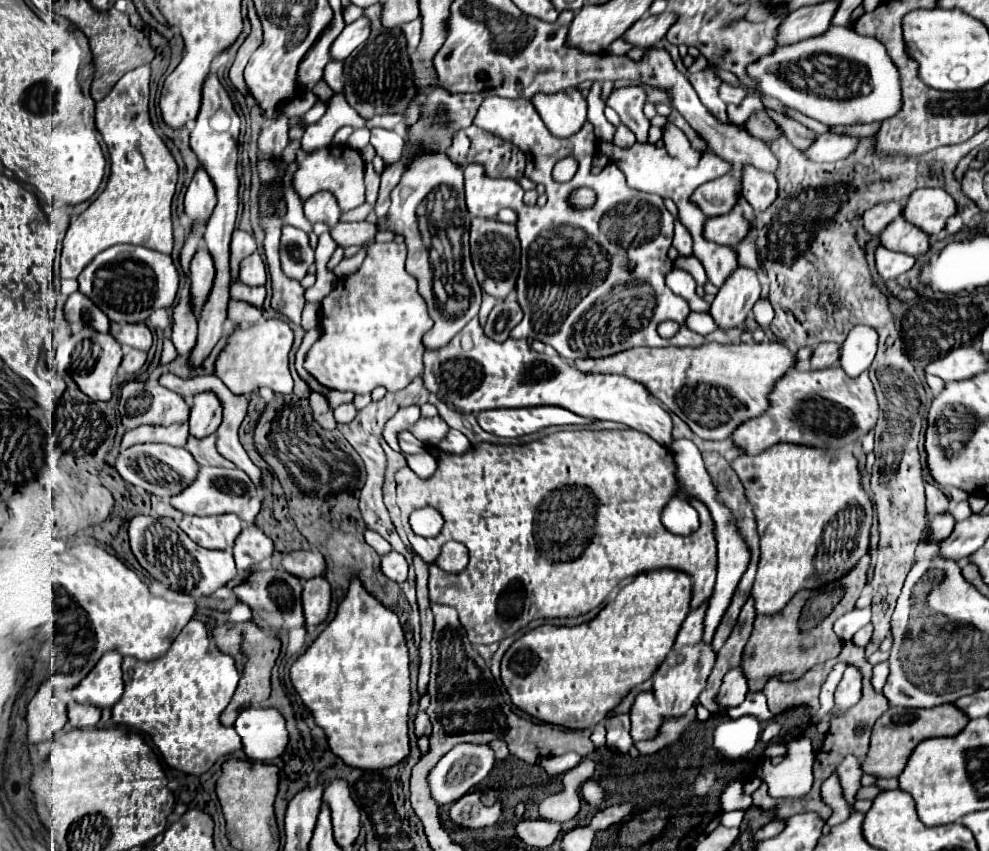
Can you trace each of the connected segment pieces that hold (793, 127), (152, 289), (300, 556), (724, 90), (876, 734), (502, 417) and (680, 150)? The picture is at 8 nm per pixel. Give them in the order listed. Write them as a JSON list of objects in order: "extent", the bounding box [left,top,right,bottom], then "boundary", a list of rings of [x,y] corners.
[{"extent":[767,110,817,150],"boundary":[[[767,110],[767,114],[769,114],[773,120],[777,120],[777,122],[781,124],[783,134],[785,134],[785,136],[789,138],[789,142],[793,142],[793,146],[799,148],[799,150],[807,150],[807,146],[811,146],[811,142],[817,138],[817,134],[815,134],[813,130],[805,128],[805,126],[799,124],[797,120],[783,118],[783,116],[779,116],[779,114],[771,112],[771,110]]]},{"extent":[79,244,179,322],"boundary":[[[117,244],[103,250],[79,274],[79,292],[91,298],[113,322],[145,322],[155,310],[173,304],[177,286],[179,272],[169,254],[133,244]]]},{"extent":[281,552,325,580],"boundary":[[[291,552],[283,558],[281,564],[289,574],[303,578],[303,580],[325,574],[325,558],[313,552]]]},{"extent":[719,84,747,106],"boundary":[[[721,84],[719,96],[721,96],[723,102],[731,102],[731,104],[739,106],[743,102],[743,98],[747,96],[747,92],[743,88],[737,88],[737,86],[731,86],[731,84]]]},{"extent":[861,704,969,778],"boundary":[[[943,704],[927,710],[915,710],[915,708],[895,708],[891,706],[873,726],[871,734],[871,748],[865,760],[861,762],[863,772],[873,774],[877,778],[893,778],[899,776],[907,764],[907,758],[911,756],[911,750],[927,738],[937,738],[937,736],[955,736],[967,726],[969,716],[959,710],[955,704]]]},{"extent":[477,406,595,438],"boundary":[[[537,406],[537,408],[501,408],[485,410],[477,416],[479,426],[485,432],[505,438],[517,438],[539,432],[547,426],[569,426],[569,424],[591,424],[595,420],[571,414],[559,406]]]},{"extent":[663,122,701,168],"boundary":[[[667,122],[663,126],[663,142],[665,142],[665,148],[671,156],[679,158],[683,164],[687,164],[689,168],[697,166],[699,164],[699,158],[701,158],[701,152],[693,150],[689,140],[685,138],[685,134],[671,122]]]}]

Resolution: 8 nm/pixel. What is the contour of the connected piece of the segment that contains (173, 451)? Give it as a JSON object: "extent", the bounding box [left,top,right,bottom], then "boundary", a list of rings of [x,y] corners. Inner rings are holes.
{"extent":[115,444,199,498],"boundary":[[[169,444],[131,446],[119,454],[115,466],[127,482],[131,482],[133,486],[141,486],[143,490],[147,490],[149,494],[159,496],[159,498],[171,498],[171,496],[183,492],[183,488],[187,488],[195,480],[197,470],[199,470],[197,462],[185,448],[177,448],[177,446],[169,446]]]}

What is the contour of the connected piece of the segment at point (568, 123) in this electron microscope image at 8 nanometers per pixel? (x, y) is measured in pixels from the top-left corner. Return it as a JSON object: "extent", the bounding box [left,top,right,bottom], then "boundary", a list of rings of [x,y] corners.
{"extent":[531,88,587,138],"boundary":[[[577,88],[563,90],[563,94],[535,94],[531,100],[545,126],[559,138],[579,132],[587,120],[587,102]]]}

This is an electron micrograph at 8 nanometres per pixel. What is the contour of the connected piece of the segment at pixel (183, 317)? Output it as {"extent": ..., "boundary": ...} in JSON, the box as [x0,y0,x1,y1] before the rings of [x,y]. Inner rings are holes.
{"extent":[171,296,197,358],"boundary":[[[183,296],[173,308],[173,334],[171,342],[177,348],[177,354],[187,358],[197,342],[197,310],[191,306],[191,296]]]}

